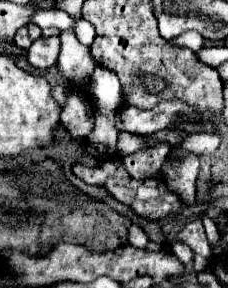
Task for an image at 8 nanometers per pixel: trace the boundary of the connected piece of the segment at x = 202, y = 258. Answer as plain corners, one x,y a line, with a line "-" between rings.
192,221
188,223
178,235
176,235
178,241
186,241
194,253
196,253
196,263
194,263
194,269
196,271
202,271
208,267
208,261
210,261
210,255
212,255
212,249
206,241
206,233
204,233
204,227
202,227
202,221

